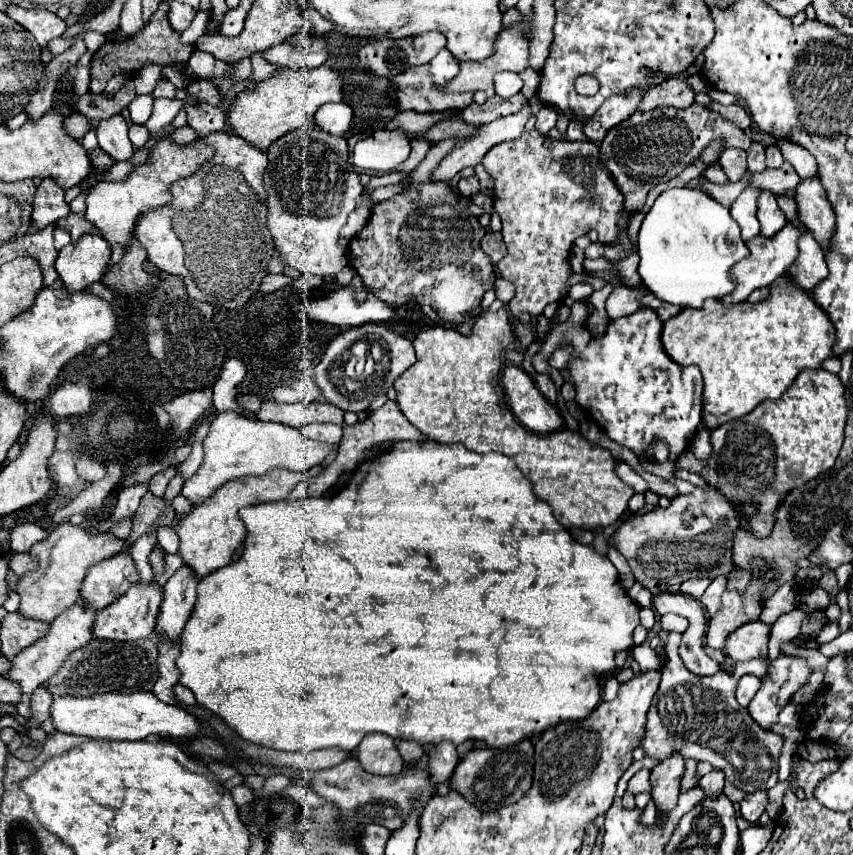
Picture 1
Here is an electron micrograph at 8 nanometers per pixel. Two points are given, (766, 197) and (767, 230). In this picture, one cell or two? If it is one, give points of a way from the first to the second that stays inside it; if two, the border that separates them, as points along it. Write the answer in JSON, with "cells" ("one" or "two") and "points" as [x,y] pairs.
{"cells":"one","points":[[769,214]]}

